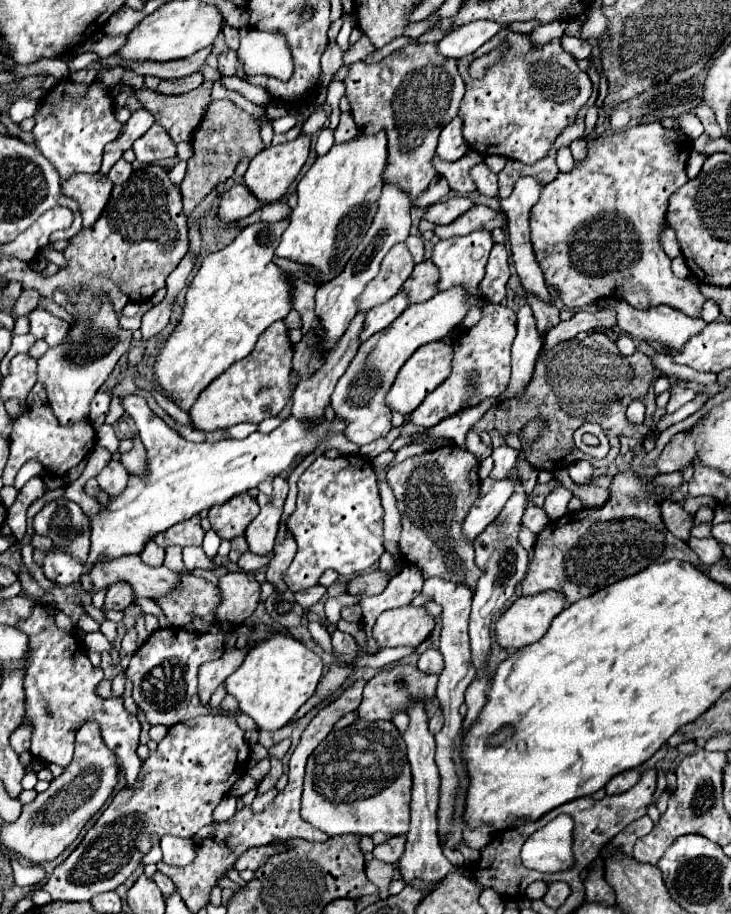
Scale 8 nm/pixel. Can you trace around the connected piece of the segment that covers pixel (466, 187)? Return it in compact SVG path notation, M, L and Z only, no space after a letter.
M469 150L461 160L455 160L455 162L445 162L437 154L433 156L433 168L437 170L437 174L441 174L449 182L449 188L453 192L459 192L463 196L477 190L477 186L469 176L469 170L481 162L483 162L483 156L474 150Z

